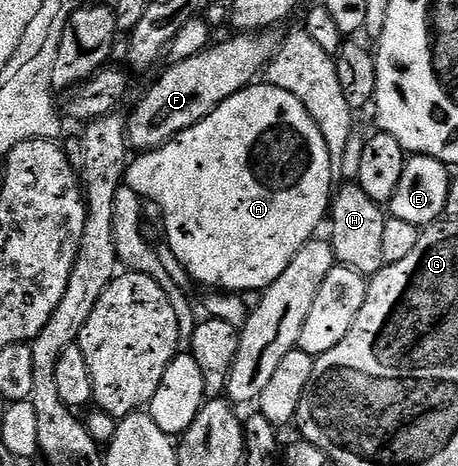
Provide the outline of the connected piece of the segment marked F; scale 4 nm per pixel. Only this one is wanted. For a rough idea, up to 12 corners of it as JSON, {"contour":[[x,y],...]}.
{"contour":[[238,32],[171,63],[127,117],[138,152],[255,85],[280,45]]}

